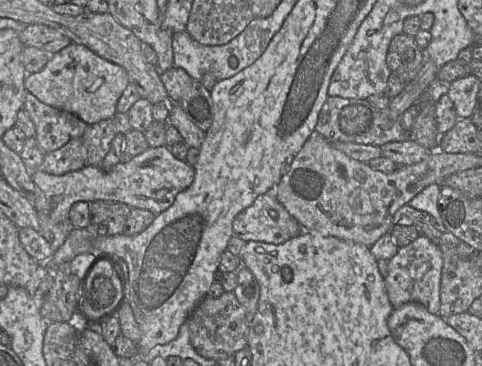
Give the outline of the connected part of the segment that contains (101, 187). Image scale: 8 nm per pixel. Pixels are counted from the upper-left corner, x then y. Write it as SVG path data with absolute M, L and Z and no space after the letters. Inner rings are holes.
M166 145L151 148L135 156L128 162L119 162L110 171L100 167L86 165L84 168L64 175L48 174L41 169L31 174L33 182L44 193L46 209L39 211L39 233L47 240L53 252L56 252L74 229L70 219L71 206L79 201L92 202L105 200L122 202L131 208L140 208L158 215L167 210L181 191L194 181L194 167L186 161L173 156Z

